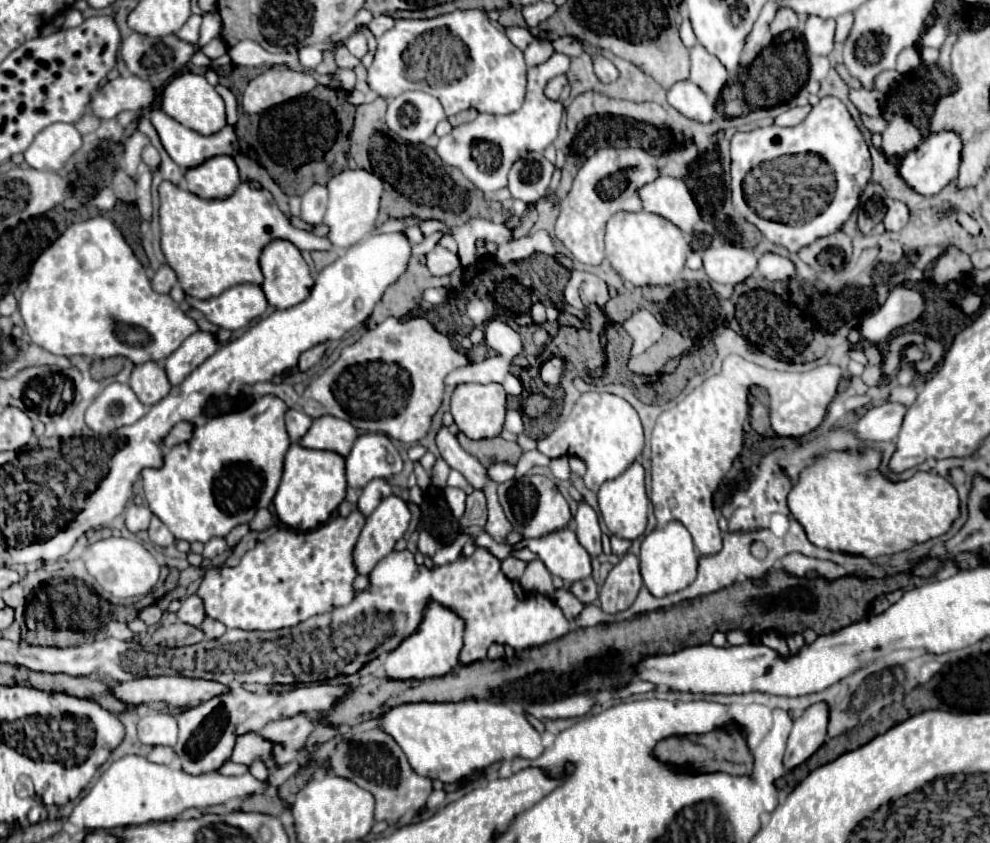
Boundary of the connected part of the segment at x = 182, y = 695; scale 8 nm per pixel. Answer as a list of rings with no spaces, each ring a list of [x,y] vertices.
[[[144,676],[128,682],[110,684],[110,692],[116,686],[116,698],[126,706],[140,706],[148,702],[168,702],[174,706],[194,706],[196,702],[204,702],[216,694],[228,690],[212,680],[196,680],[184,676]]]

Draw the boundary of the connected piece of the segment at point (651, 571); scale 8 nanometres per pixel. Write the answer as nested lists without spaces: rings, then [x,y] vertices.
[[[668,522],[666,526],[654,528],[648,536],[644,536],[640,548],[640,572],[650,594],[660,598],[690,586],[696,578],[696,566],[698,554],[692,546],[692,536],[684,530],[684,526],[680,526],[680,522]]]

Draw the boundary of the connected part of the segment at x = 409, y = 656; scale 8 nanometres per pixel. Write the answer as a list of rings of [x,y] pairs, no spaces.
[[[430,600],[422,610],[420,626],[414,634],[404,638],[396,650],[392,650],[386,658],[386,674],[396,680],[424,680],[424,678],[436,678],[448,674],[458,664],[458,656],[464,648],[464,632],[466,632],[466,620],[460,618],[450,608],[442,606],[436,600]]]

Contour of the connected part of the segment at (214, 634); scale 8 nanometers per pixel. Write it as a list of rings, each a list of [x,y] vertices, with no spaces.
[[[208,616],[204,618],[204,622],[202,622],[200,628],[204,630],[206,638],[220,638],[226,632],[226,626],[222,622],[216,622],[214,618],[208,618]]]

